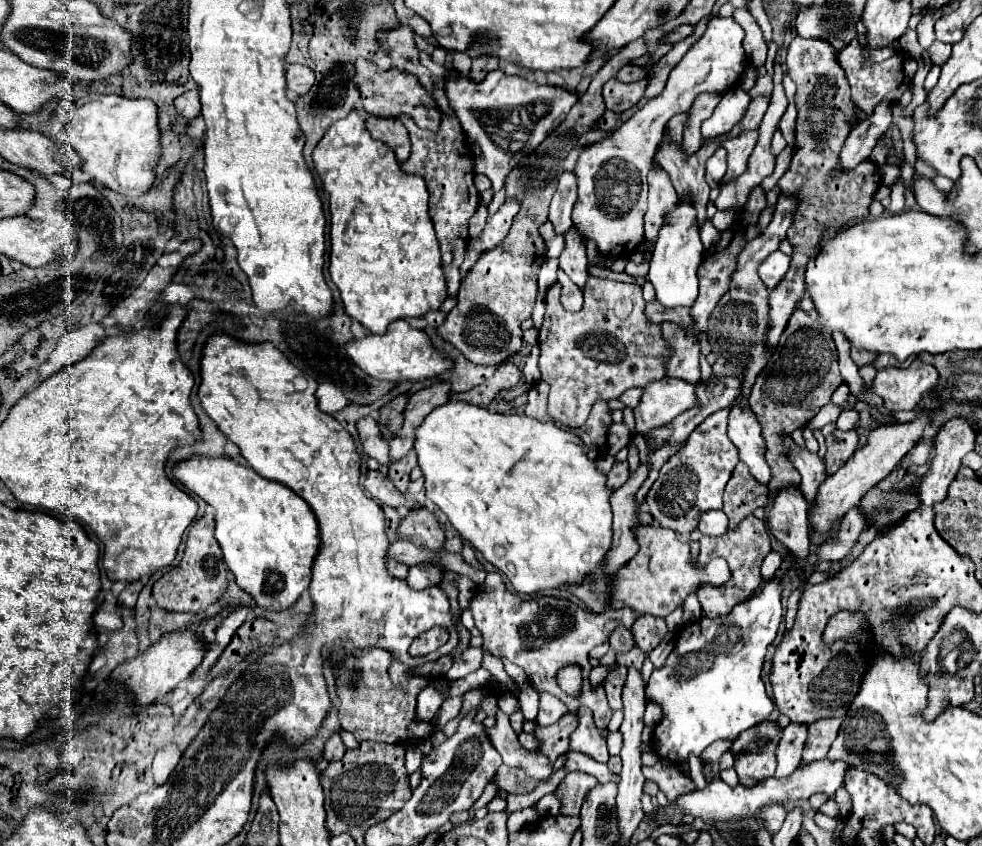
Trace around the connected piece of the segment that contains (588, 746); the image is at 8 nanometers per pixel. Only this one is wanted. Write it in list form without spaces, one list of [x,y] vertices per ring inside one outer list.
[[[581,708],[579,712],[581,712],[581,722],[573,732],[571,750],[589,754],[593,760],[609,760],[605,738],[601,738],[597,726],[593,724],[593,716],[585,708]]]

